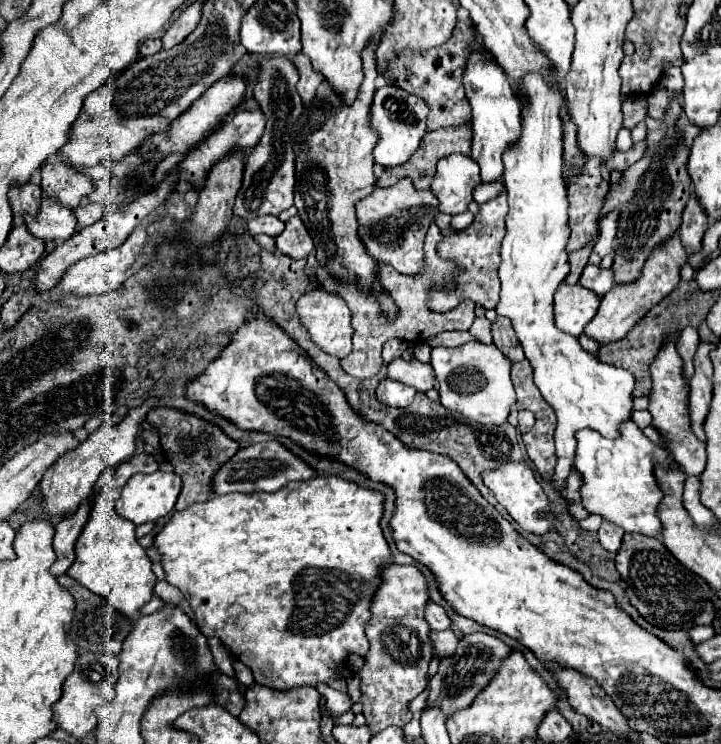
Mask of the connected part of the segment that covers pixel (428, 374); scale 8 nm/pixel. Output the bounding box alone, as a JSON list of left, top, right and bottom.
[387,358,435,392]

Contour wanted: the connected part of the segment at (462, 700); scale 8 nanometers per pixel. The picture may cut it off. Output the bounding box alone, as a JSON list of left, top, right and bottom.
[427,634,511,716]

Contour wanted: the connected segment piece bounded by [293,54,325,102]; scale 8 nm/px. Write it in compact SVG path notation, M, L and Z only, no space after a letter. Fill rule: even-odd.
M305 54L293 56L293 64L295 64L297 70L299 70L297 92L299 92L299 96L301 96L303 102L309 102L309 100L313 100L317 86L319 86L325 78L321 76L321 72L317 72L317 70L311 66L311 62L309 62L309 58L307 58Z

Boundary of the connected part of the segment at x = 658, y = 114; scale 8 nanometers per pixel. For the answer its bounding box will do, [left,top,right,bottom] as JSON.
[649,88,667,120]

